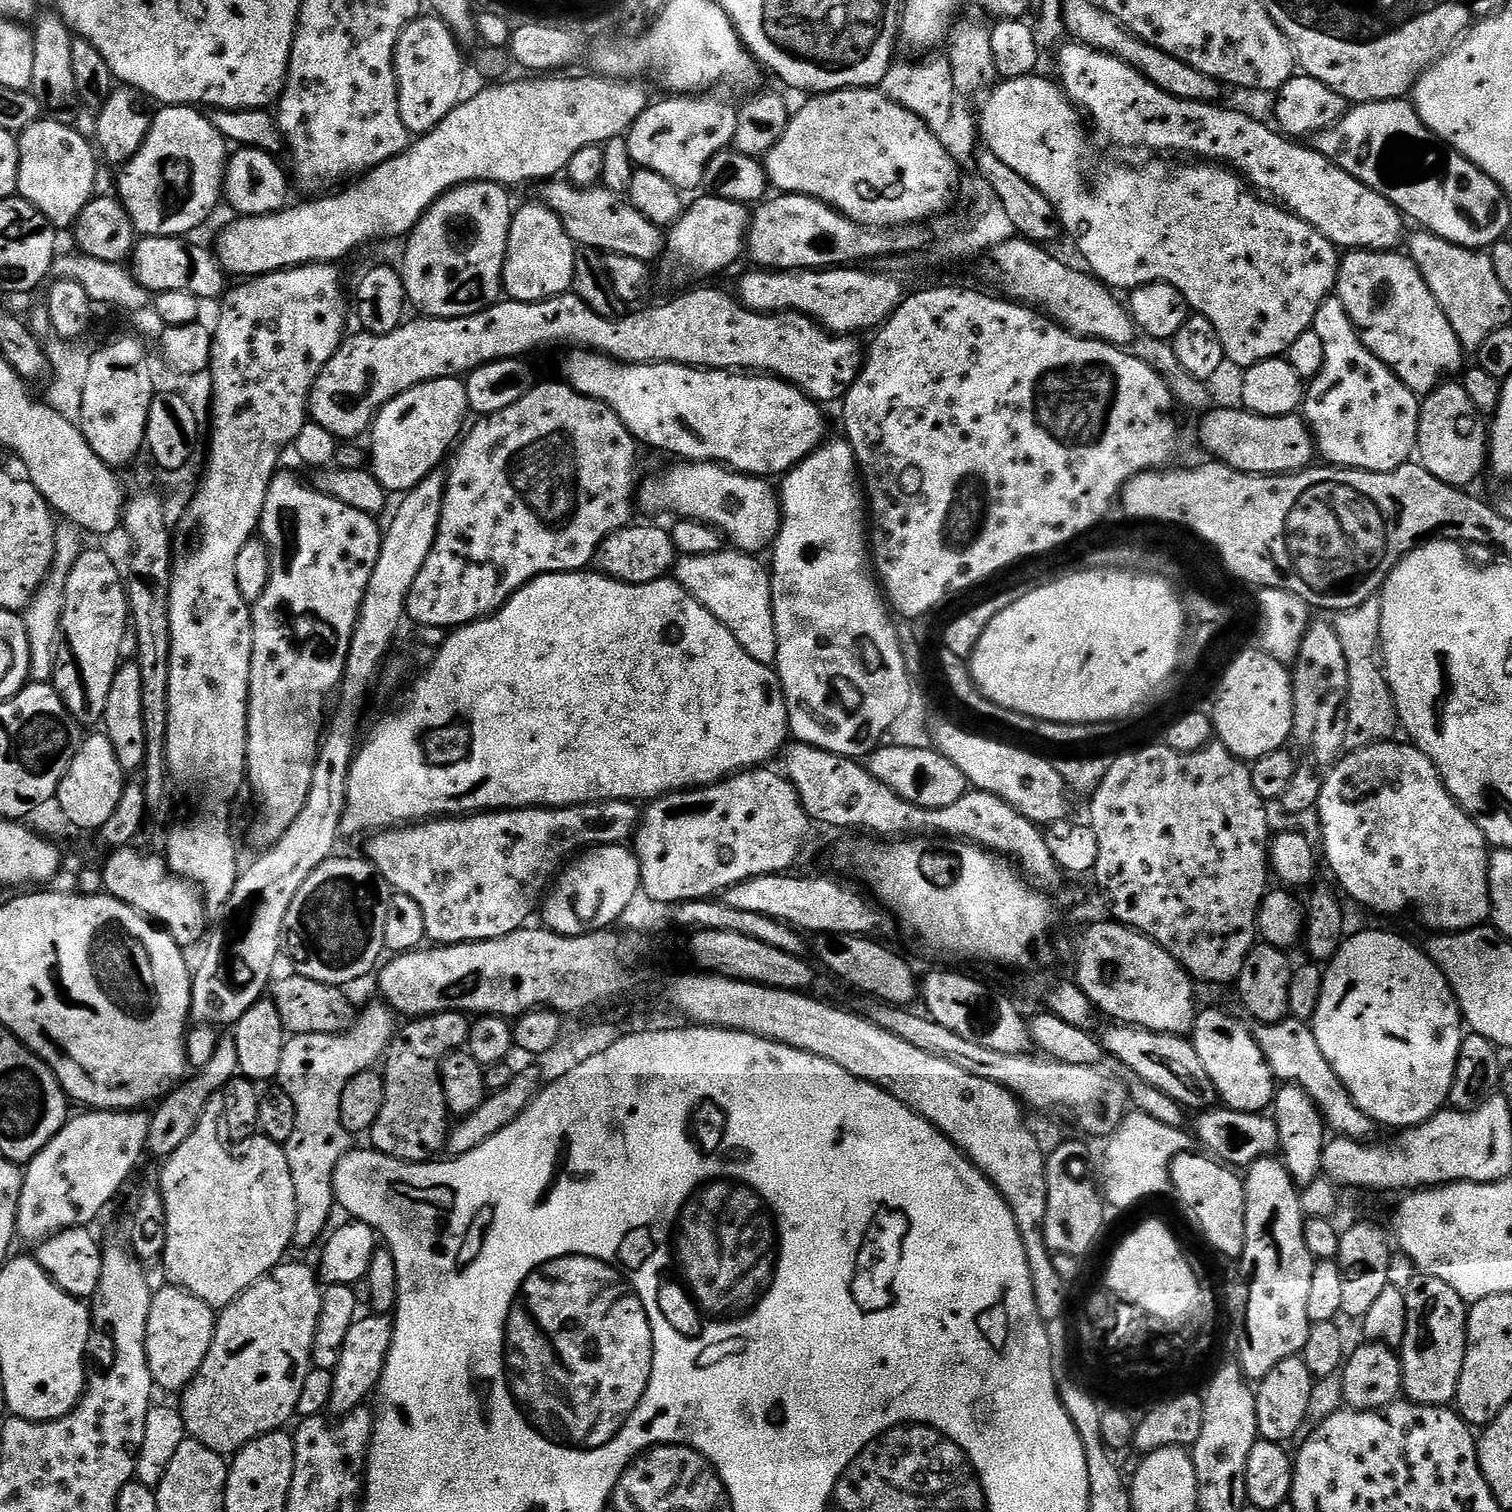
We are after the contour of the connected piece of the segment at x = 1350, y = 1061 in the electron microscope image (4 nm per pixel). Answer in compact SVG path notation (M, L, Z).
M1363 930L1355 935L1349 935L1341 943L1336 955L1332 957L1323 973L1321 996L1318 998L1317 1010L1310 1023L1314 1038L1318 1038L1318 1046L1326 1058L1326 1062L1330 1062L1334 1074L1338 1074L1338 1078L1346 1086L1346 1090L1352 1095L1352 1101L1356 1107L1362 1109L1370 1119L1376 1121L1377 1125L1384 1127L1385 1124L1388 1128L1396 1128L1395 1130L1412 1128L1416 1124L1429 1120L1434 1113L1441 1111L1449 1103L1454 1074L1456 1073L1456 1063L1460 1057L1460 1043L1464 1041L1466 1035L1465 1029L1462 1027L1460 1006L1457 1004L1456 996L1440 967L1430 959L1427 951L1420 949L1419 952L1410 941L1403 940L1402 937L1395 936L1392 932Z

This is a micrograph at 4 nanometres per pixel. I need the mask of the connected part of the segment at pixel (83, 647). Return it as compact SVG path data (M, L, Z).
M103 550L81 551L80 557L74 562L74 566L66 578L60 630L63 647L65 644L68 647L68 652L57 651L54 657L52 665L53 687L63 698L69 715L79 725L99 723L104 716L106 699L109 698L114 674L122 663L122 638L130 630L128 594L122 583L121 569L107 557Z

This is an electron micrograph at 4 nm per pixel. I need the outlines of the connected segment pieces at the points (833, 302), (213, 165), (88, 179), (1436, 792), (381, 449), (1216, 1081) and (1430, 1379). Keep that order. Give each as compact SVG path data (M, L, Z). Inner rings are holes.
M837 266L835 268L830 268L827 270L793 270L791 272L781 272L779 270L752 270L756 272L748 272L740 280L740 293L738 293L738 299L745 308L750 309L752 312L767 312L769 314L773 312L800 312L804 316L809 316L811 320L815 320L817 324L822 328L827 328L829 332L833 334L861 334L867 328L872 328L871 330L876 330L883 325L884 321L896 311L896 308L900 304L900 301L905 299L906 291L899 284L897 277L892 274L879 274L880 276L875 276L872 272L863 272L863 267L860 266Z
M164 106L159 111L157 116L155 114L151 117L149 132L141 148L123 165L118 199L141 237L184 238L187 237L187 232L202 227L211 218L212 211L222 204L224 171L228 168L230 145L222 134L218 134L211 119L199 107Z
M51 118L36 120L25 132L19 133L18 139L20 165L17 193L33 204L56 229L71 229L96 192L98 152L93 141L82 138L75 126Z
M1411 742L1374 743L1341 755L1323 777L1314 809L1320 815L1324 856L1338 883L1361 909L1392 916L1412 907L1436 934L1479 928L1492 915L1488 885L1490 845L1472 817L1456 805L1434 762Z
M455 376L431 380L398 394L398 398L394 398L381 408L372 422L370 429L370 437L372 436L370 471L372 477L384 487L385 493L388 494L392 494L392 492L405 494L412 488L418 487L423 479L441 467L439 464L443 462L444 455L446 455L446 460L449 453L457 447L458 441L461 439L460 431L464 428L464 419L467 416L470 416L470 409L466 398L466 386L463 379Z
M1204 1012L1197 1015L1196 1023L1192 1026L1190 1043L1199 1067L1208 1076L1215 1095L1220 1096L1227 1107L1235 1112L1254 1112L1257 1114L1265 1111L1264 1107L1273 1103L1278 1091L1278 1081L1272 1075L1270 1066L1256 1045L1255 1035L1248 1032L1232 1016L1224 1012Z
M1417 1274L1404 1291L1408 1321L1400 1369L1404 1371L1402 1392L1414 1404L1448 1406L1456 1399L1458 1378L1468 1349L1468 1310L1465 1304L1442 1278Z

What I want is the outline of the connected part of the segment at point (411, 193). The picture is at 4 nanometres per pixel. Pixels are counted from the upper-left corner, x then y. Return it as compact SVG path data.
M556 74L551 78L528 78L532 80L516 80L511 82L493 83L491 86L484 86L481 92L476 92L472 97L461 99L460 104L450 110L450 114L446 114L446 118L442 118L442 122L438 122L438 126L434 126L434 130L423 133L419 138L413 139L409 143L408 148L404 152L400 152L394 158L390 158L386 162L382 162L376 168L371 169L361 179L354 188L348 189L346 192L340 192L337 196L324 196L321 200L312 200L309 204L300 204L284 208L281 212L275 212L270 216L245 216L237 219L237 224L232 224L220 236L220 241L214 247L214 255L219 260L225 273L231 274L233 277L244 276L240 278L255 278L257 276L265 276L267 272L283 272L294 268L303 268L305 264L336 264L340 262L343 256L351 254L355 248L363 246L367 240L386 240L390 236L407 237L408 233L416 227L416 223L424 217L428 207L436 201L445 192L452 188L456 188L460 184L470 184L478 180L489 180L492 184L503 184L505 186L513 186L512 184L528 184L531 180L551 181L553 178L567 169L570 158L574 158L574 154L578 154L578 150L583 148L594 148L603 146L608 140L613 140L619 136L624 136L628 129L632 127L632 123L638 119L650 103L648 92L643 88L640 82L625 82L615 78L605 78L603 75L596 76L564 76L568 74Z

